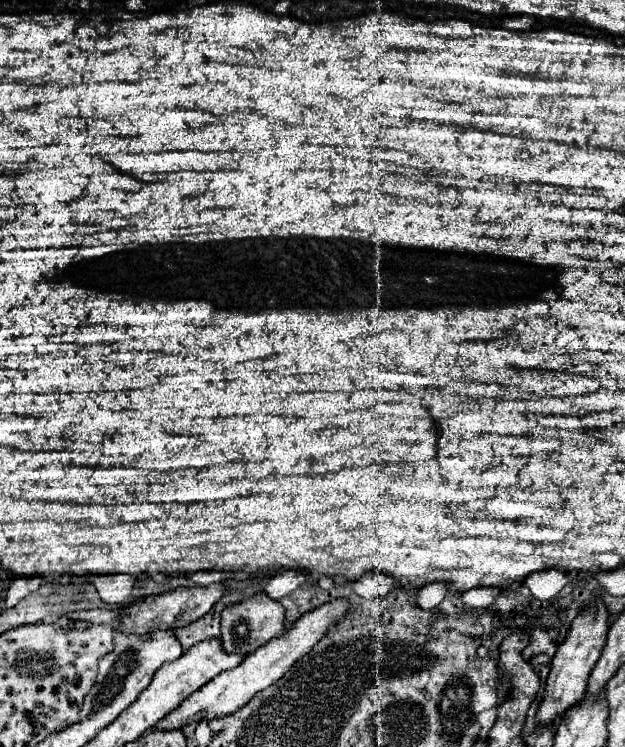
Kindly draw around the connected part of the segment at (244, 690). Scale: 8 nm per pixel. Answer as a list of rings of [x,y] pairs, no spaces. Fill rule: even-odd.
[[[333,600],[329,604],[323,604],[321,608],[315,608],[313,612],[307,612],[283,636],[261,646],[257,652],[247,656],[237,668],[221,672],[219,676],[215,676],[215,680],[207,682],[207,688],[199,688],[199,692],[195,692],[187,700],[183,700],[183,704],[179,708],[175,708],[175,712],[167,714],[155,728],[157,730],[181,730],[183,726],[187,726],[191,722],[213,720],[213,718],[223,718],[223,716],[235,714],[239,708],[243,708],[243,704],[247,704],[251,700],[251,696],[255,696],[257,692],[279,682],[297,660],[301,660],[307,652],[311,652],[311,648],[321,640],[321,636],[325,636],[325,632],[341,616],[345,616],[347,608],[349,608],[347,600]]]

